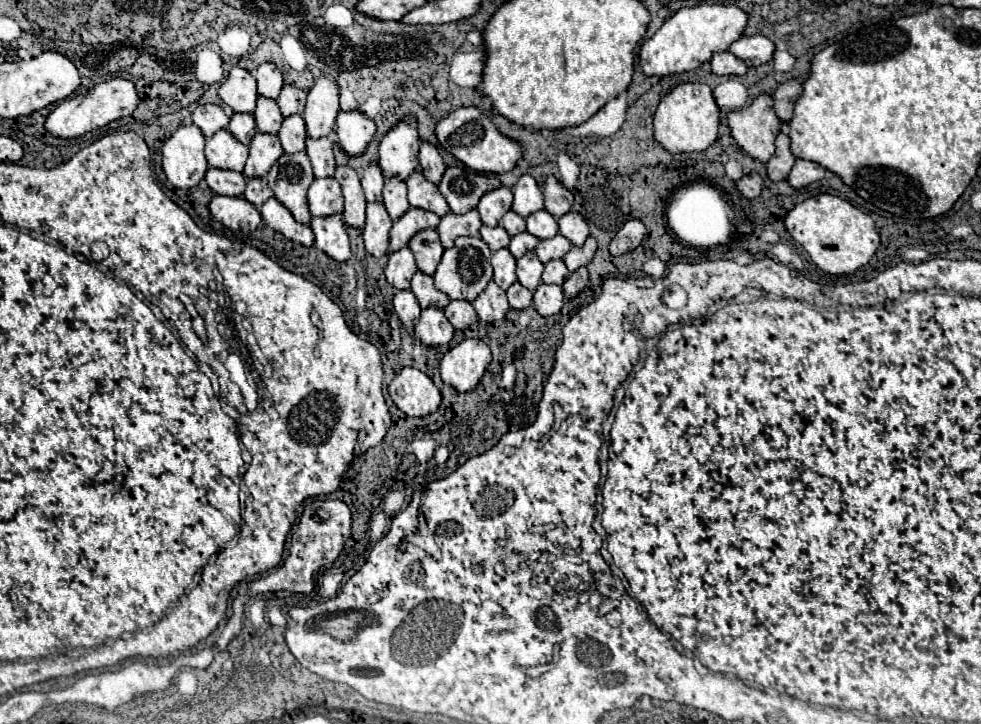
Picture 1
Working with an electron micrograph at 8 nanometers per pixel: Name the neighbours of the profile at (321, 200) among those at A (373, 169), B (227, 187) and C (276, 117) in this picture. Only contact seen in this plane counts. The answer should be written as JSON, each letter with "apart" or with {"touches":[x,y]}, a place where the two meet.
{"A":"apart","B":"apart","C":"apart"}

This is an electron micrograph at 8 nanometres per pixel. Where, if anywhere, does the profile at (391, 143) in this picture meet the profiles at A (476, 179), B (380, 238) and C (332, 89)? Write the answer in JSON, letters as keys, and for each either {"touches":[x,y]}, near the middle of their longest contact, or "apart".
{"A":"apart","B":"apart","C":"apart"}

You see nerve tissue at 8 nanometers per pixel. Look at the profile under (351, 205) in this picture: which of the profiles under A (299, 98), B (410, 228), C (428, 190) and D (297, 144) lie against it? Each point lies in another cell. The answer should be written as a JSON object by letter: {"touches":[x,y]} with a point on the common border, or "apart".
{"A":"apart","B":"apart","C":"apart","D":"apart"}

